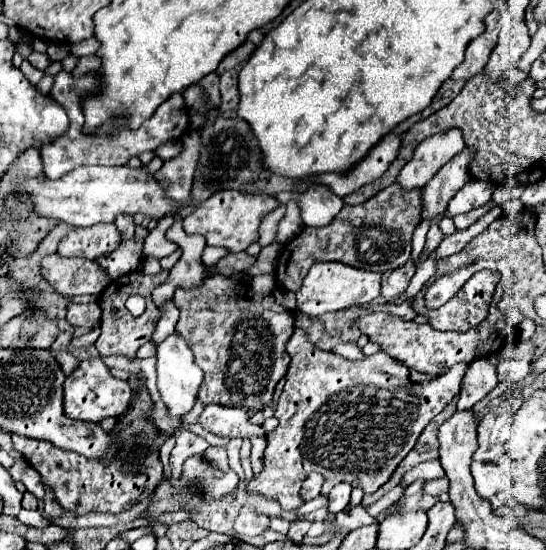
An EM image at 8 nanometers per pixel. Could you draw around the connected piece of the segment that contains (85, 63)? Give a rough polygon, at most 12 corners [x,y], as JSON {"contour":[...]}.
{"contour":[[97,55],[80,57],[71,72],[79,77],[101,65]]}

